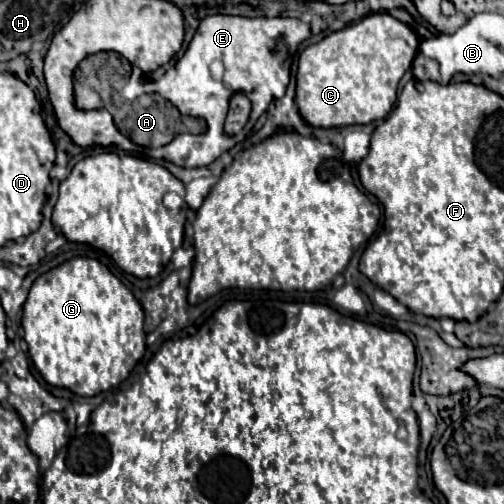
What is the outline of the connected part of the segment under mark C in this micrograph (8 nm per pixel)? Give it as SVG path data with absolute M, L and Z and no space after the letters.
M369 14L307 46L297 66L295 102L301 118L313 128L341 128L387 118L397 98L399 80L409 70L417 46L415 32L389 14Z

